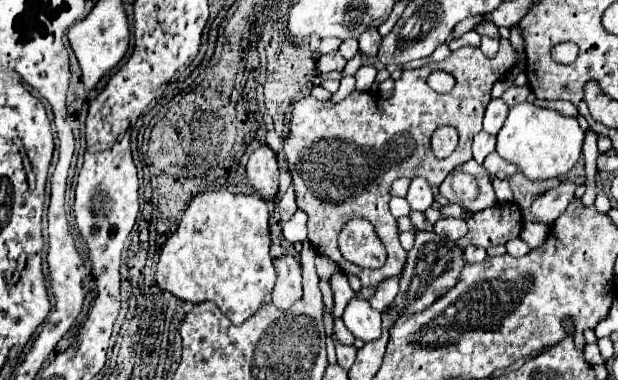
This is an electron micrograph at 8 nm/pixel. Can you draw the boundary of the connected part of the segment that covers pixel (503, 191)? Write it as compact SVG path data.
M493 179L493 189L497 195L497 201L513 201L513 193L509 187L509 179Z

